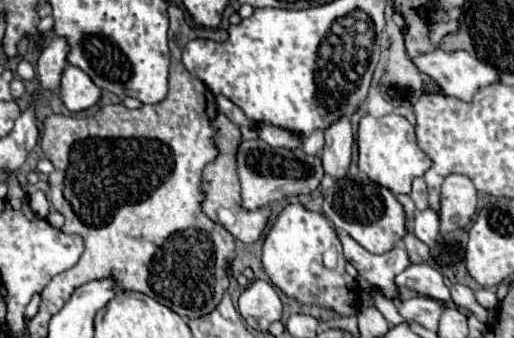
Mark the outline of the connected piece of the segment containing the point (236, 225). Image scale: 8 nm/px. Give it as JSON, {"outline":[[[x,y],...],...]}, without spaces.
{"outline":[[[218,113],[212,119],[212,125],[216,127],[214,143],[218,147],[218,157],[214,159],[214,163],[208,163],[202,171],[202,191],[204,191],[202,211],[214,223],[220,223],[234,239],[238,239],[238,241],[256,241],[262,235],[264,227],[266,227],[270,211],[268,209],[258,209],[258,211],[250,213],[250,211],[240,209],[240,183],[238,183],[238,175],[236,175],[236,147],[242,141],[240,129],[238,129],[238,125],[234,125],[222,113]]]}

